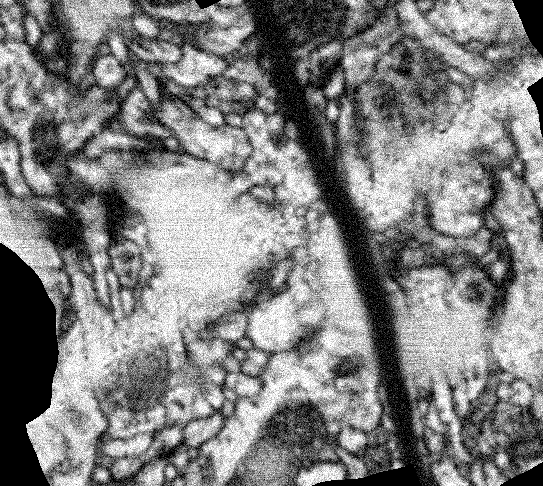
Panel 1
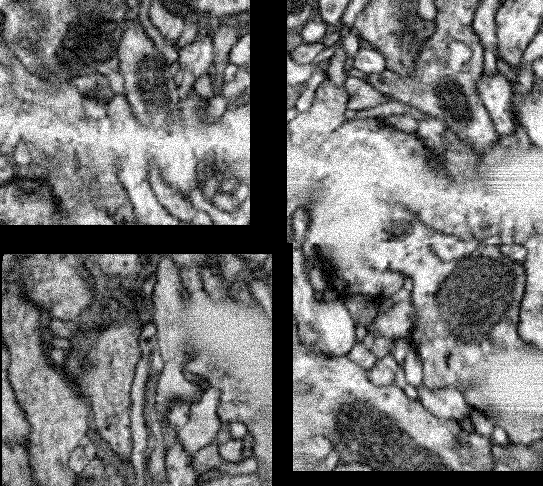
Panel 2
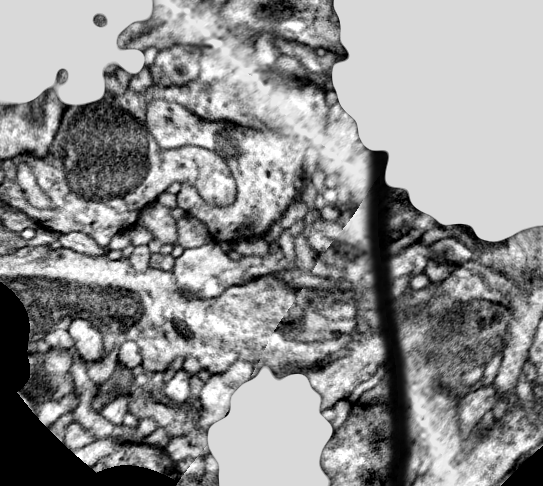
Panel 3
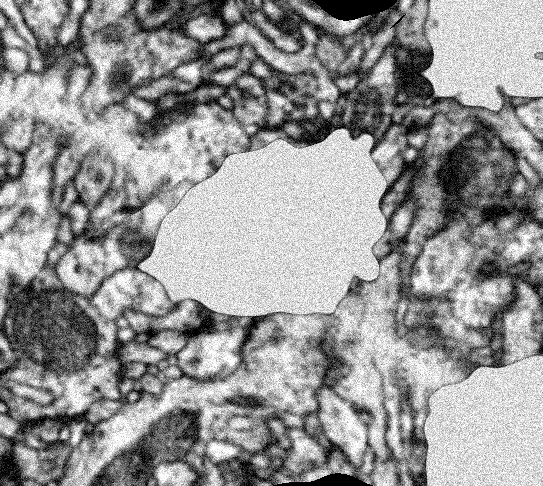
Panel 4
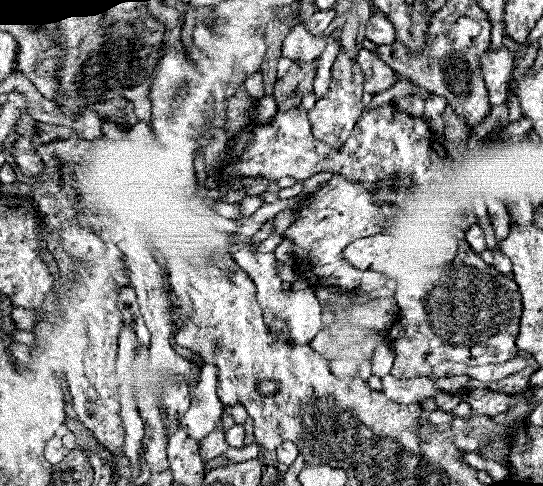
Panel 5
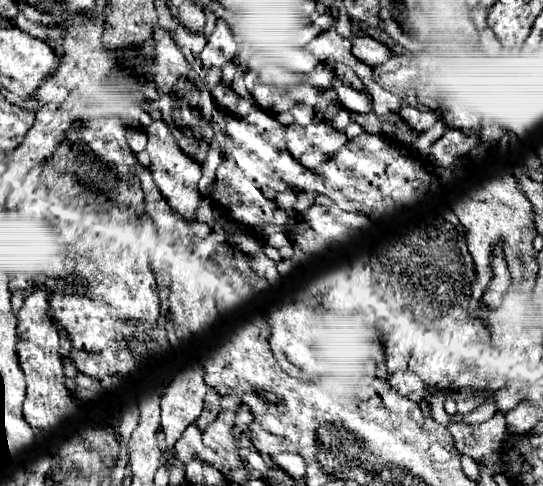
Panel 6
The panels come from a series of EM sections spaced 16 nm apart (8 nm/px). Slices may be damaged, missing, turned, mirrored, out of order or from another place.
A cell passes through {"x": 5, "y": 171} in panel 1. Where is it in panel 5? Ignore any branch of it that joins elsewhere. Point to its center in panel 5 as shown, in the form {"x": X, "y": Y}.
{"x": 498, "y": 64}

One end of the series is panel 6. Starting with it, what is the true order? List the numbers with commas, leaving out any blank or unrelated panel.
6, 4, 3, 1, 2, 5

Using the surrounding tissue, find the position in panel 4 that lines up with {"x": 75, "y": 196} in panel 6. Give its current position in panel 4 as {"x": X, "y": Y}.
{"x": 480, "y": 183}

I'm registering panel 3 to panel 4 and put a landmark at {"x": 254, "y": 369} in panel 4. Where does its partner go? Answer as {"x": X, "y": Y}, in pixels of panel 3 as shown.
{"x": 216, "y": 311}

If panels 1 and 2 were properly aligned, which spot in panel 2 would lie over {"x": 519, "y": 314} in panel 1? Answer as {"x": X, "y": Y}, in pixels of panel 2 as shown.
{"x": 58, "y": 394}

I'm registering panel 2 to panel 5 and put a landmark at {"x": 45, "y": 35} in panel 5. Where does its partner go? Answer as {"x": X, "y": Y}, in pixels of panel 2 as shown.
{"x": 29, "y": 4}

